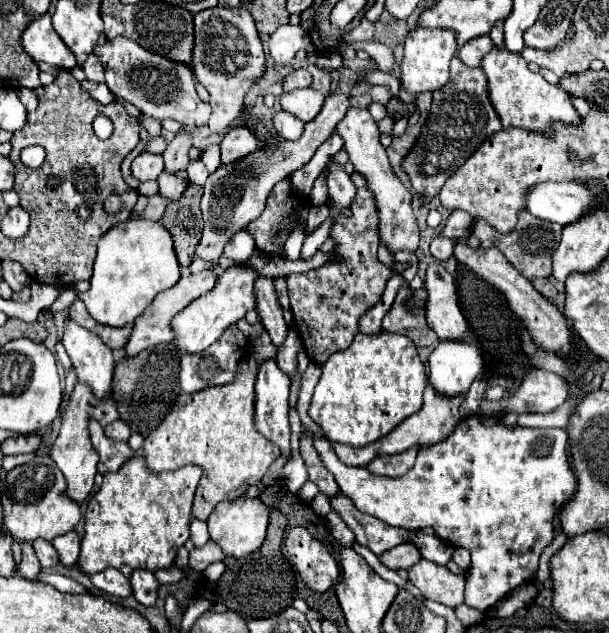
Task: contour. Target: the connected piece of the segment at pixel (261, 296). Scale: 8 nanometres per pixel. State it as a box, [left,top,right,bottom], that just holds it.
[254,276,288,348]

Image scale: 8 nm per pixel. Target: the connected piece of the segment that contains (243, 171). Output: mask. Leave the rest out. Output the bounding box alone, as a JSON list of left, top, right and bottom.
[196,60,380,270]

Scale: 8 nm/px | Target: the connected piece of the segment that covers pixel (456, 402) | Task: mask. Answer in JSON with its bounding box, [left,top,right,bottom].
[330,386,464,466]

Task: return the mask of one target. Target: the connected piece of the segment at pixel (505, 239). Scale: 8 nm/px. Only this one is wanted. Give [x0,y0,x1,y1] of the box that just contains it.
[470,210,562,282]

